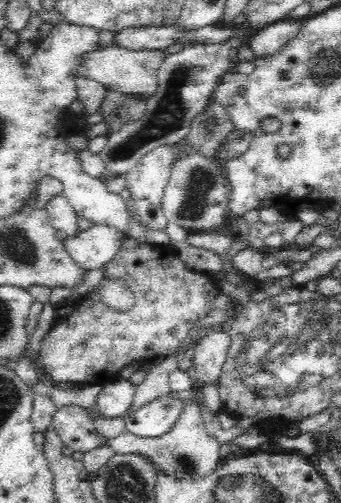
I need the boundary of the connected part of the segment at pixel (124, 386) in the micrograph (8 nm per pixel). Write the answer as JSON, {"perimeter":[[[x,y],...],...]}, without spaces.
{"perimeter":[[[118,376],[111,383],[106,383],[97,395],[96,413],[109,419],[123,416],[131,406],[135,393],[136,386],[129,379]]]}

